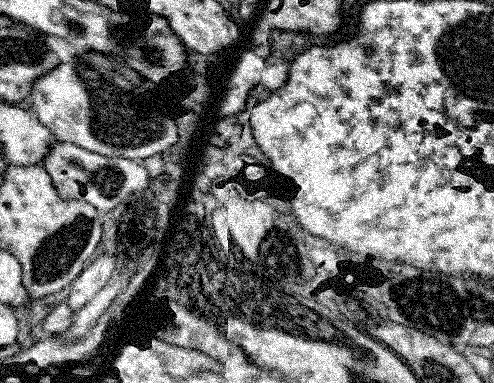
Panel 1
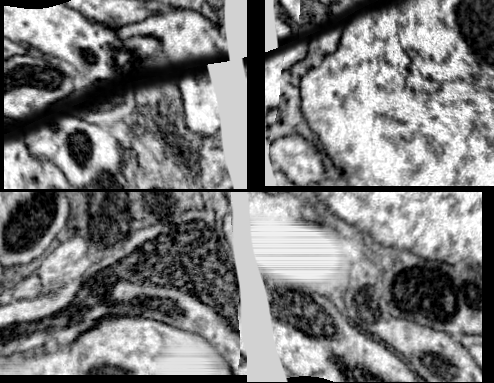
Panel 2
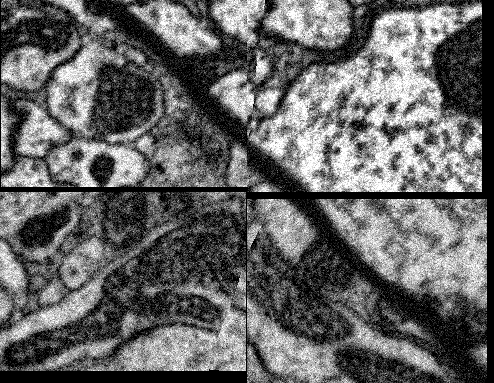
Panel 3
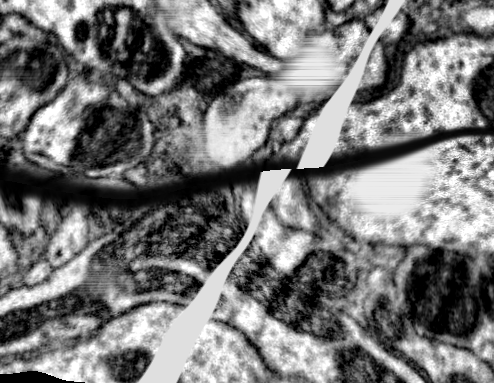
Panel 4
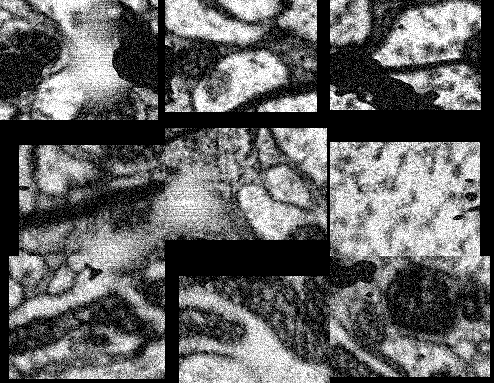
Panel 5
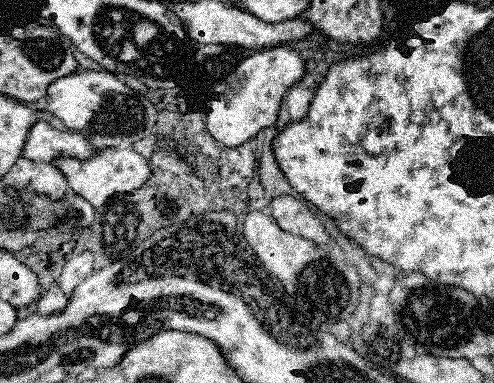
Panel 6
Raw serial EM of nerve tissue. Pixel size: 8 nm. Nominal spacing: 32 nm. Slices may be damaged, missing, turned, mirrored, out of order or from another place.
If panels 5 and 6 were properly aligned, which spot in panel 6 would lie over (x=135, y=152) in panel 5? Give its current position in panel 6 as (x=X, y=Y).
(x=117, y=129)

